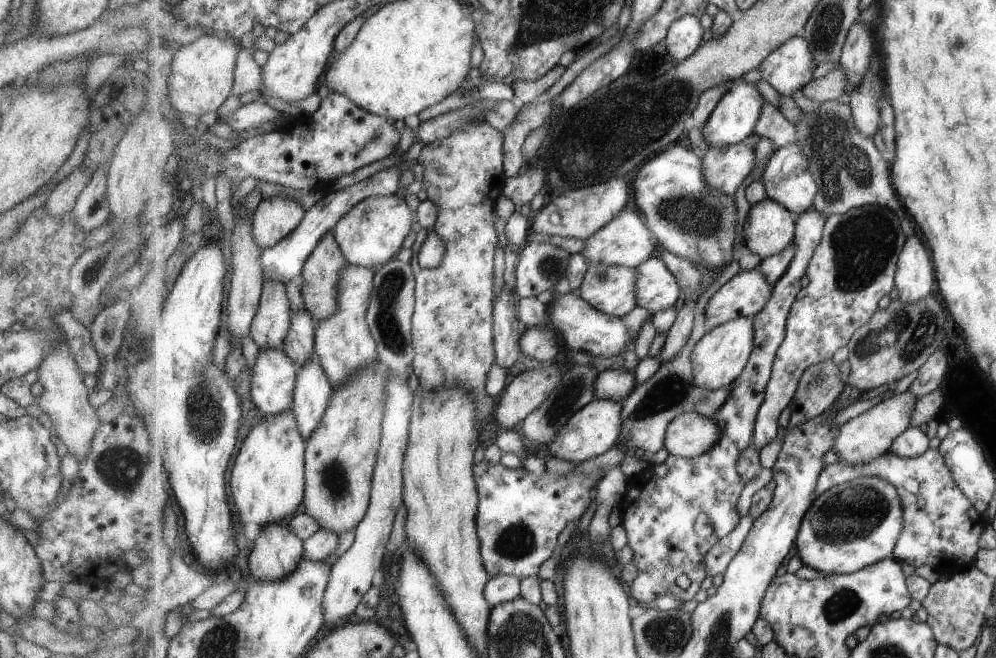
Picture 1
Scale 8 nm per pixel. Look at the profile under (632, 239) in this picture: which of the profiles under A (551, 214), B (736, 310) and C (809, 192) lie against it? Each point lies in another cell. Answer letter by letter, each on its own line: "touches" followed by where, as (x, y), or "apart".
A: touches (609, 221)
B: apart
C: apart

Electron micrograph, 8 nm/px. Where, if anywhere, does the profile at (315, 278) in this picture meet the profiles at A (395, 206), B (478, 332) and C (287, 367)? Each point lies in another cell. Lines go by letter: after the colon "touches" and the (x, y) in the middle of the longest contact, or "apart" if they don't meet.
A: touches (340, 246)
B: apart
C: apart

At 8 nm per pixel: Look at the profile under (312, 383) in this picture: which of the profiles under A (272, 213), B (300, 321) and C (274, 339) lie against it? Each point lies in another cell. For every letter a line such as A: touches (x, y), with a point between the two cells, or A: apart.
A: apart
B: touches (306, 360)
C: apart

